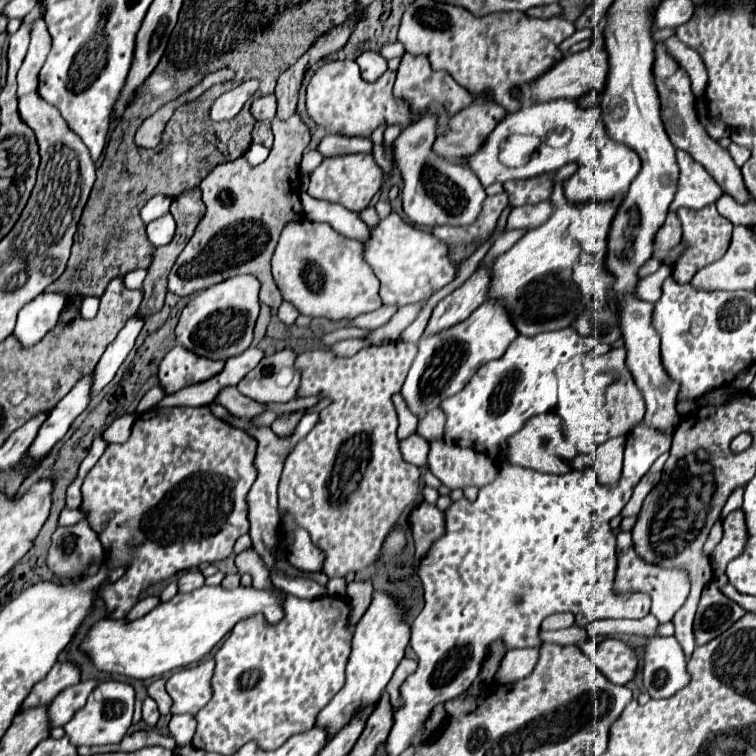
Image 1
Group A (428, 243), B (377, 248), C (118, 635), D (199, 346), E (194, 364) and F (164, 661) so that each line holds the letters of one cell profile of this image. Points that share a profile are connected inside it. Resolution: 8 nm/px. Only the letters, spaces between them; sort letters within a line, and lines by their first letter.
A B
C F
D
E

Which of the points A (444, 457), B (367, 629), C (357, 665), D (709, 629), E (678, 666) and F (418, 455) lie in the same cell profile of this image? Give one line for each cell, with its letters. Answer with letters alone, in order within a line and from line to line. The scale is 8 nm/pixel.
A
B C
D
E
F

